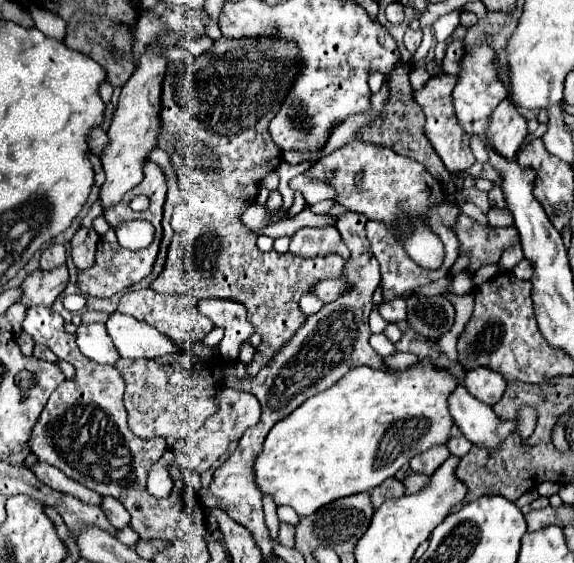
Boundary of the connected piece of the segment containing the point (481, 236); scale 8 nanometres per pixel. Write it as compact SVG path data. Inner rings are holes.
M465 213L457 215L453 231L459 239L459 253L471 253L467 273L475 273L483 265L497 265L501 253L519 243L515 227L481 225Z

